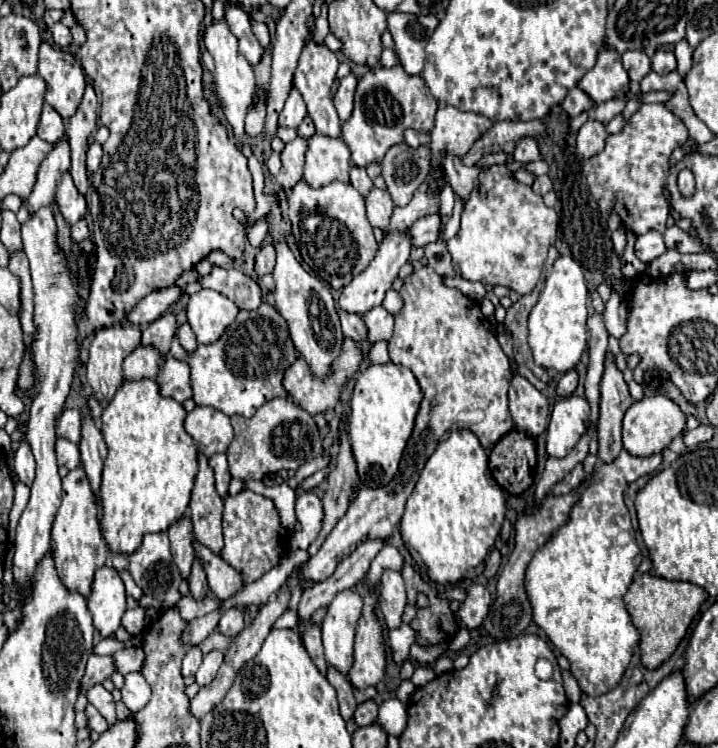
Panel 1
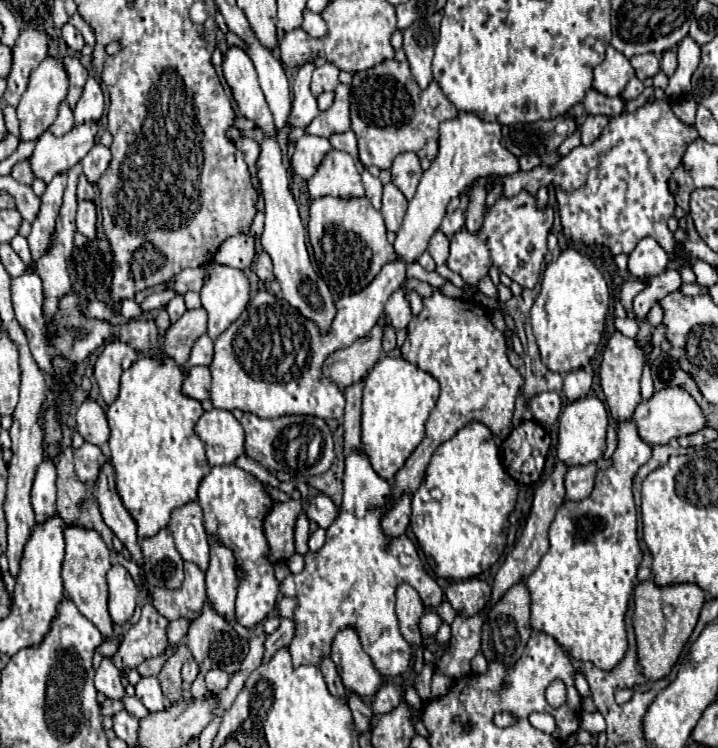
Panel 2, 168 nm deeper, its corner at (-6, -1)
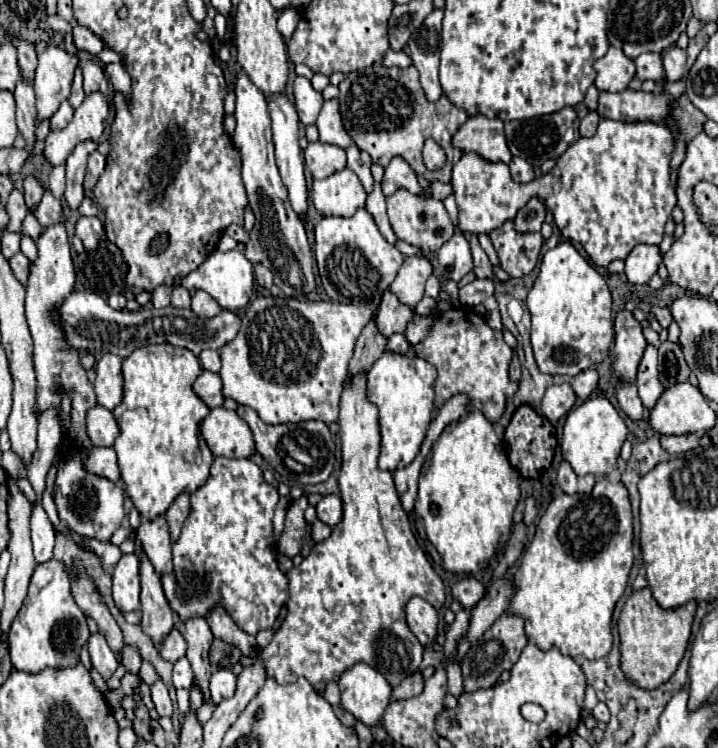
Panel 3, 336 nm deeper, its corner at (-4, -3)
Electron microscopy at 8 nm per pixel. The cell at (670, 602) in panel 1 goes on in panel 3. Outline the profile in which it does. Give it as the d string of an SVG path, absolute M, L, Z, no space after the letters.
M642 588L634 592L620 614L618 620L618 634L620 634L620 670L624 676L644 690L654 690L664 684L680 664L686 646L691 639L692 620L696 612L696 602L690 600L688 604L664 610L652 598L650 588Z

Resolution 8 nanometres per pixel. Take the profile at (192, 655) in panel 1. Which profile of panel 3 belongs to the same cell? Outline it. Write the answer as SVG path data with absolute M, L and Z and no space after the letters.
M180 658L178 662L174 662L174 672L172 672L172 682L176 688L190 688L192 686L192 668L190 662L186 658Z

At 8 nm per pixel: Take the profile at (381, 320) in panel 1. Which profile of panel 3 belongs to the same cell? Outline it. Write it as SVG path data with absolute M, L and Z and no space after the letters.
M406 256L390 290L408 306L416 306L424 296L424 284L432 274L432 262L426 256Z

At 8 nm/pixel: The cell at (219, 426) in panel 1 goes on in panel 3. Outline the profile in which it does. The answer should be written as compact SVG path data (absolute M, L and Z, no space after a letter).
M214 408L202 420L200 432L214 456L250 458L254 454L252 430L234 410Z

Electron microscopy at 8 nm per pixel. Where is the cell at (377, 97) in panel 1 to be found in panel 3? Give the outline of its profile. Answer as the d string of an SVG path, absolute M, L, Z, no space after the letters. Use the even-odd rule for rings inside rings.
M374 64L364 70L350 72L340 82L338 102L346 132L360 150L372 156L372 162L386 168L394 156L402 156L412 166L412 170L422 174L428 182L450 182L454 156L456 160L462 156L462 152L452 146L452 136L470 116L448 102L446 96L442 96L438 102L428 102L420 86L418 70L414 66L384 68ZM426 138L434 138L446 150L448 162L438 172L426 170L422 162L422 144Z

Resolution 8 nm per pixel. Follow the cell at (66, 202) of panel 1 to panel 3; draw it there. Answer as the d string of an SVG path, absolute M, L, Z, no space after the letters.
M82 216L76 224L76 236L82 240L86 250L94 250L98 242L104 238L104 226L98 218Z

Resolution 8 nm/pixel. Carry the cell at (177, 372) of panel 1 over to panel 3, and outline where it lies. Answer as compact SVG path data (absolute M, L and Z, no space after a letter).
M204 370L202 376L194 382L194 392L206 402L210 408L218 408L224 404L224 394L222 394L222 380L218 374Z

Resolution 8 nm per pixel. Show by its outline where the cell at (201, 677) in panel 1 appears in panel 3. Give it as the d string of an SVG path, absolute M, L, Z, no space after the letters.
M216 670L210 678L210 692L214 704L222 702L224 698L232 698L236 690L236 676L232 670Z

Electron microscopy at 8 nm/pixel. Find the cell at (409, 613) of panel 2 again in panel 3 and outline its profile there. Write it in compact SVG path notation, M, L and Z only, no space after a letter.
M414 596L406 604L406 618L408 618L410 630L416 634L422 646L428 646L434 642L436 632L438 632L440 614L426 600Z

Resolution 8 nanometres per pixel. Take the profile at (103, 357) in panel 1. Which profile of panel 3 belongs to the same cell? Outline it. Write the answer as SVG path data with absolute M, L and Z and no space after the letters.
M104 354L96 364L96 380L94 390L98 404L114 410L122 402L124 380L122 380L122 358L116 354Z

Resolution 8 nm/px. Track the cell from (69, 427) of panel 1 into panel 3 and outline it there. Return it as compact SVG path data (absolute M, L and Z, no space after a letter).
M94 406L92 410L88 410L86 420L88 420L86 422L88 436L94 446L112 446L114 444L120 430L118 430L118 424L110 410L106 410L102 406Z

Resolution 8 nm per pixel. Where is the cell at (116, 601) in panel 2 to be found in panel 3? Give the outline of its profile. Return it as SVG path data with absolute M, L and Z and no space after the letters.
M124 554L112 570L112 592L122 612L140 606L140 558L136 554Z

